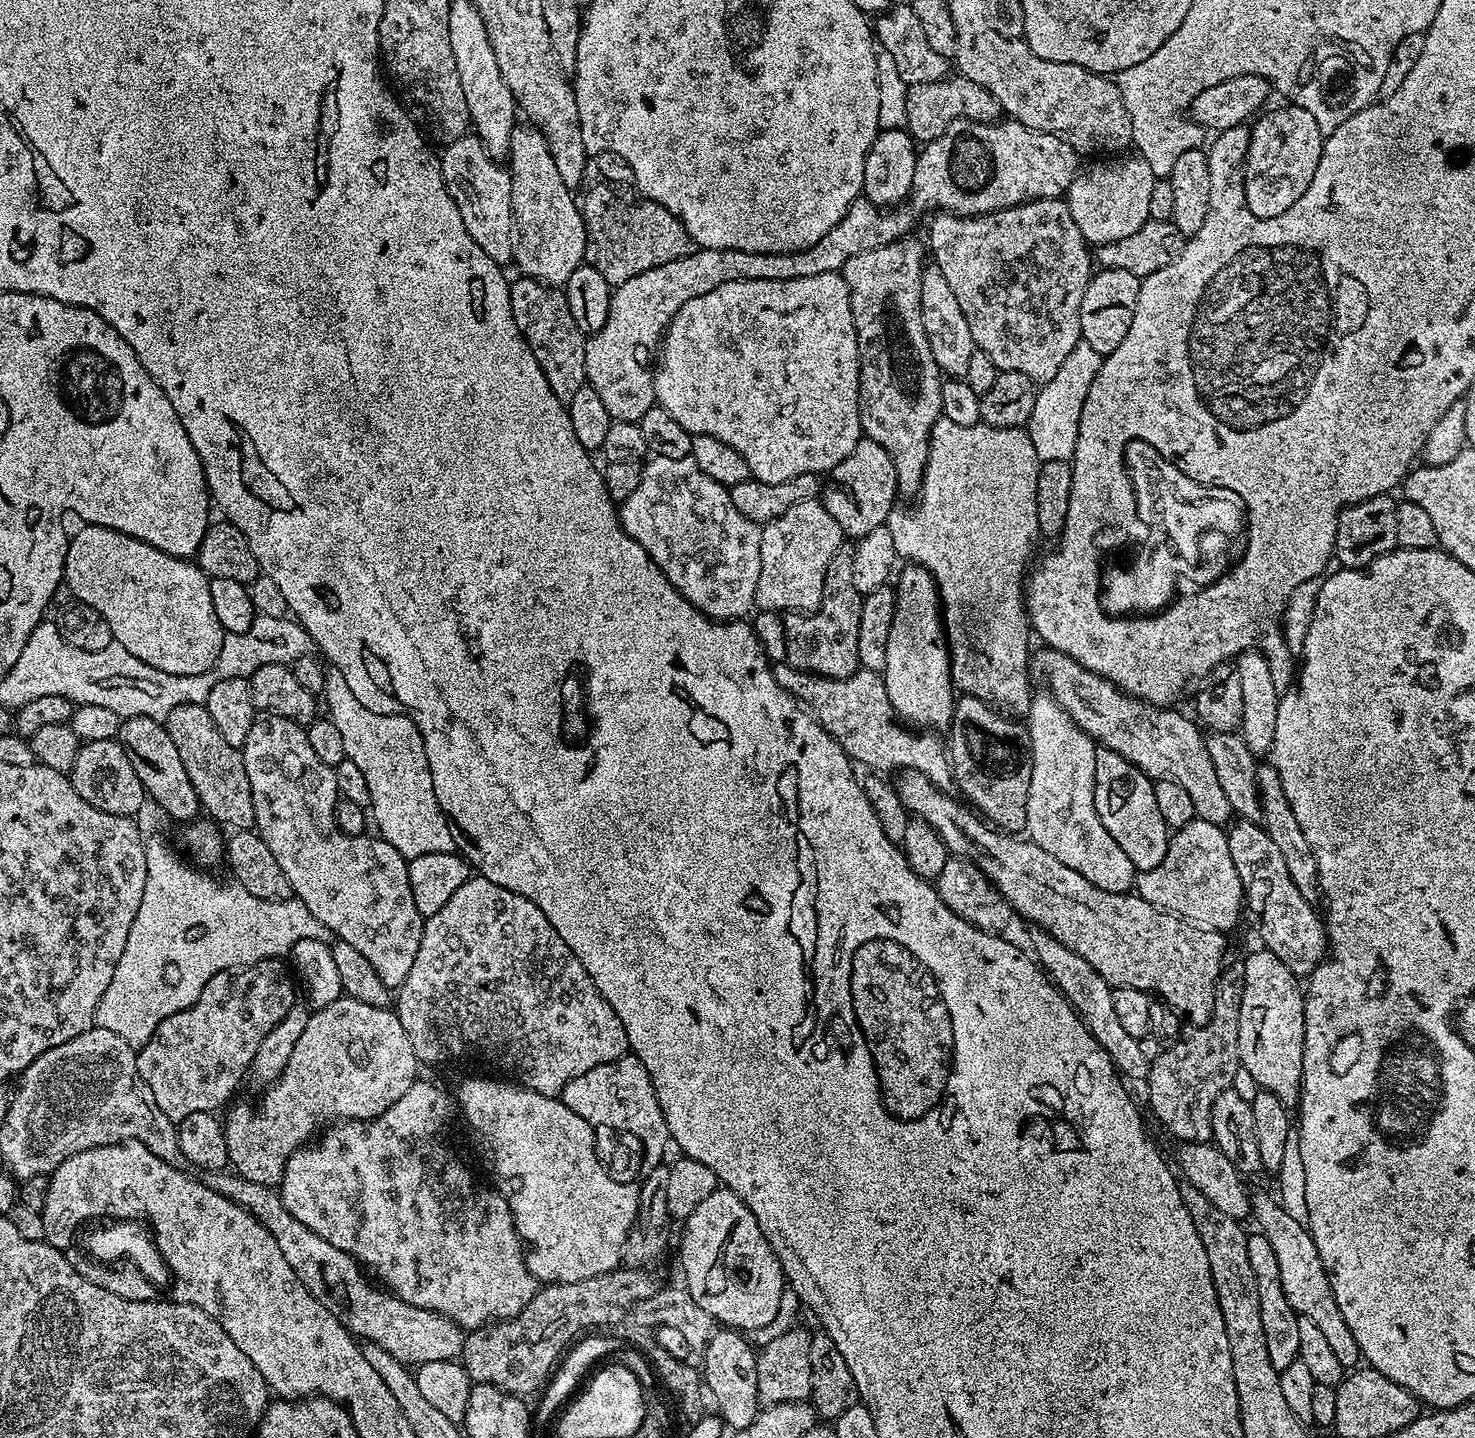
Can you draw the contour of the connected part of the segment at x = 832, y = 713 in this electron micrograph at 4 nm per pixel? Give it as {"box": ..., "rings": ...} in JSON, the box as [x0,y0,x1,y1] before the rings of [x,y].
{"box":[772,663,953,790],"rings":[[[778,663],[772,664],[772,673],[778,686],[782,686],[782,690],[789,692],[799,704],[809,709],[822,730],[836,739],[857,765],[865,764],[868,770],[880,774],[896,774],[901,770],[921,772],[936,788],[948,790],[953,787],[952,765],[941,737],[939,740],[936,737],[939,735],[921,734],[901,723],[892,711],[881,673],[858,670],[850,678],[835,680]]]}

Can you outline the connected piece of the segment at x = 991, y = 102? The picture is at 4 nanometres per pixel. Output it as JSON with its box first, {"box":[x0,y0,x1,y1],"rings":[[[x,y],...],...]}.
{"box":[906,74,1002,142],"rings":[[[959,74],[949,75],[938,82],[922,82],[911,85],[906,94],[906,130],[917,142],[927,142],[938,138],[955,120],[977,120],[990,124],[1002,116],[998,98],[986,90],[986,86],[978,86],[978,82],[970,82],[970,78]]]}

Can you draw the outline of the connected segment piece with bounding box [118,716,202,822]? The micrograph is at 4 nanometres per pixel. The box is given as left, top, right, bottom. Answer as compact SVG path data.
M130 716L120 721L118 739L128 752L130 762L142 782L145 793L156 799L156 804L172 820L191 822L201 815L200 799L182 766L182 757L178 754L174 741L164 729L160 720L149 716Z

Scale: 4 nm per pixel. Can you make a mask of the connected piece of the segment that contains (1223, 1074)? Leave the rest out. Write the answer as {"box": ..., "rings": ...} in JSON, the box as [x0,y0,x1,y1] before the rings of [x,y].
{"box":[1146,963,1244,1142],"rings":[[[1229,963],[1224,971],[1220,973],[1220,980],[1216,983],[1216,1001],[1212,1007],[1212,1017],[1205,1024],[1198,1024],[1189,1027],[1189,1032],[1184,1032],[1180,1036],[1180,1040],[1176,1040],[1160,1057],[1153,1059],[1148,1066],[1148,1079],[1146,1087],[1148,1087],[1148,1104],[1152,1107],[1152,1112],[1156,1115],[1156,1120],[1176,1139],[1176,1142],[1208,1142],[1212,1139],[1212,1107],[1214,1106],[1214,1098],[1218,1098],[1218,1094],[1229,1091],[1234,1082],[1235,1071],[1240,1066],[1240,1055],[1238,1054],[1238,1022],[1240,1021],[1240,999],[1242,998],[1242,990],[1244,989],[1244,966],[1243,963]]]}

